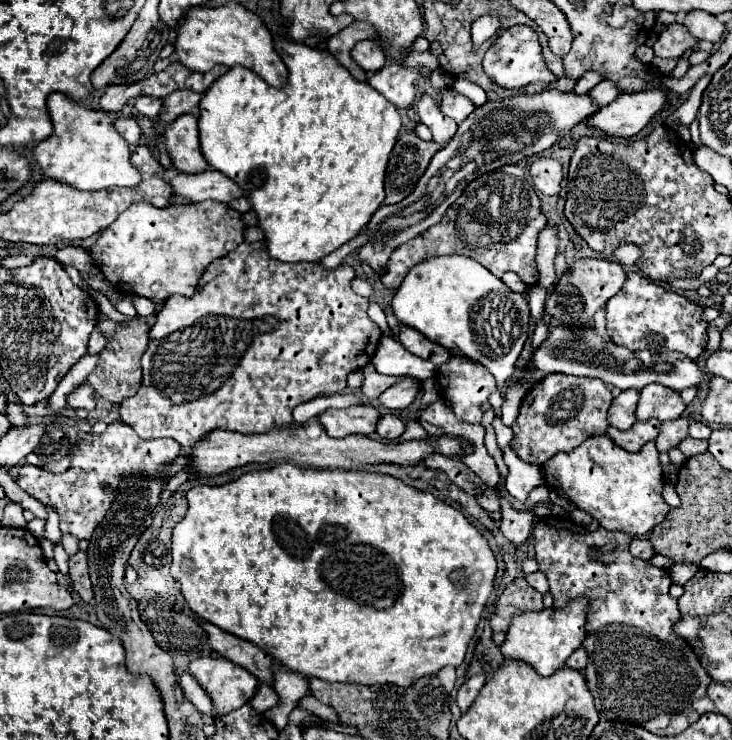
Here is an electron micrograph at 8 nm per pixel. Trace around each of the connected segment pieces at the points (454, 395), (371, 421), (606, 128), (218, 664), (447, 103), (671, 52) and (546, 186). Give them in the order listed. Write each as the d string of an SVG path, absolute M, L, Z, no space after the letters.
M451 356L449 362L445 362L437 368L437 380L439 380L439 384L445 392L445 400L451 404L455 416L465 420L465 422L479 424L481 416L491 408L489 394L495 390L493 374L487 368L475 364L467 356Z
M349 406L341 410L325 410L319 420L331 438L345 438L349 434L373 434L381 414L373 406Z
M661 88L621 94L609 106L599 108L599 112L593 114L587 120L587 124L599 128L609 136L629 138L635 136L639 130L643 130L653 120L653 116L661 112L665 102L667 92Z
M201 656L193 660L189 668L197 682L209 692L219 716L247 704L259 688L259 680L251 672L221 656Z
M453 88L441 90L441 112L453 118L457 124L463 122L473 110L475 110L475 104L467 96L457 94Z
M673 24L669 26L653 44L655 56L659 58L681 58L683 52L687 48L693 48L697 40L693 40L689 36L689 32L685 32L685 28L681 28L681 24Z
M537 158L531 164L529 172L531 172L535 188L541 194L545 194L545 196L557 196L559 194L563 174L561 174L561 164L557 160L553 160L553 158Z

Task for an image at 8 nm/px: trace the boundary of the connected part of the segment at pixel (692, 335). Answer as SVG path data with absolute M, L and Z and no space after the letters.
M627 270L623 288L607 302L607 332L615 344L629 350L675 350L695 360L707 344L707 322L701 320L701 310L703 306Z

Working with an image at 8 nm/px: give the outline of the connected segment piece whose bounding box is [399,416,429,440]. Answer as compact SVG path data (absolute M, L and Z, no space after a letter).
M415 416L413 420L407 422L407 430L403 432L403 436L401 436L399 440L411 440L411 438L419 438L419 440L421 440L421 438L427 438L427 436L429 436L429 434L423 430L423 426L419 424L419 420L417 420L417 416Z

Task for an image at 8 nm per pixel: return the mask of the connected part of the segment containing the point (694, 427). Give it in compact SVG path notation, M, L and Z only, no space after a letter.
M691 422L689 436L691 438L703 438L703 440L707 440L711 436L711 428L707 424L703 424L703 422Z

